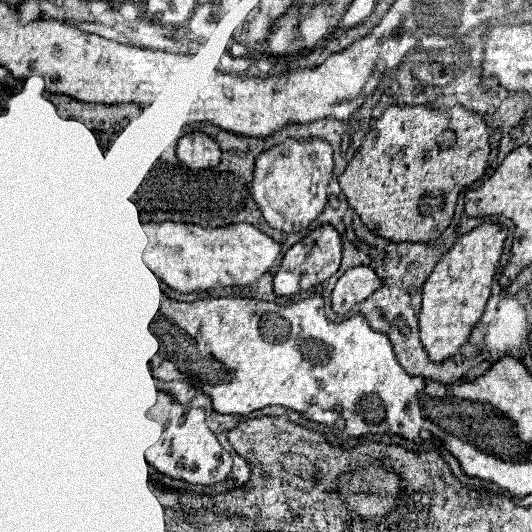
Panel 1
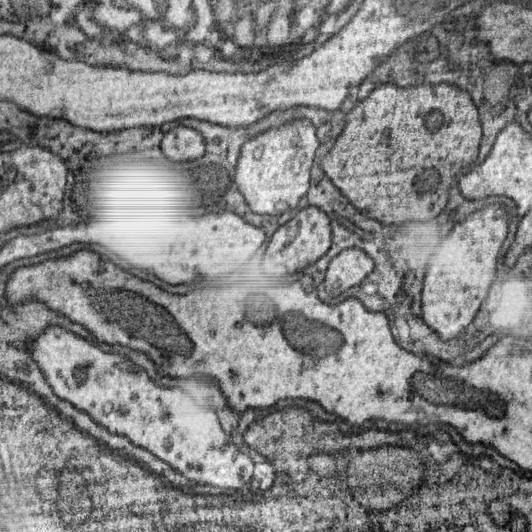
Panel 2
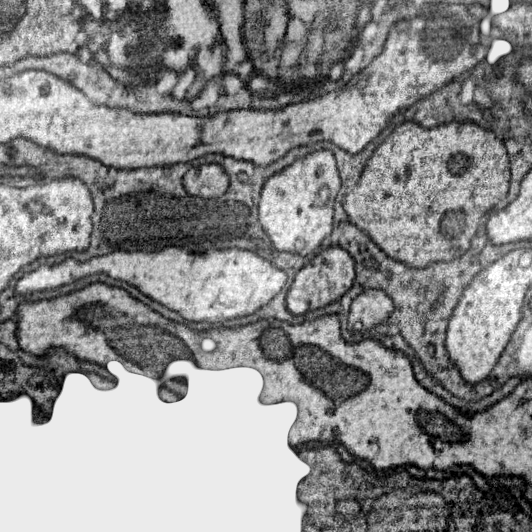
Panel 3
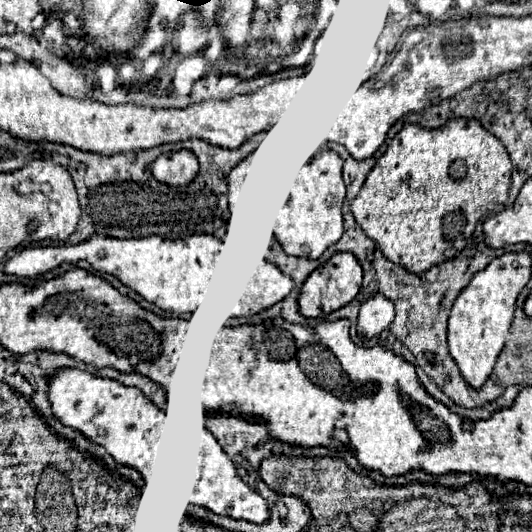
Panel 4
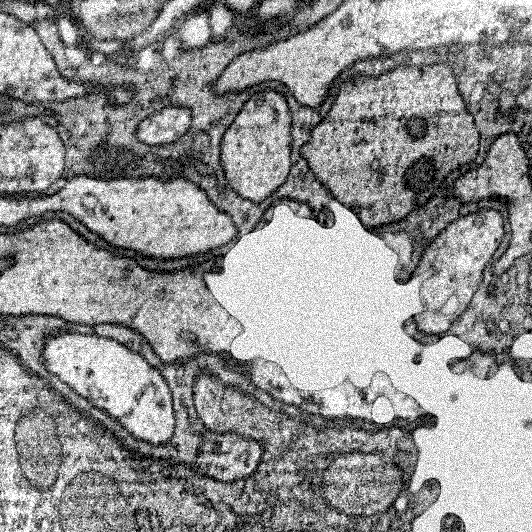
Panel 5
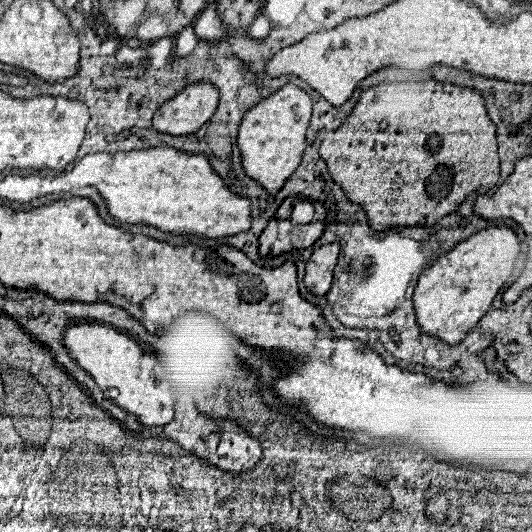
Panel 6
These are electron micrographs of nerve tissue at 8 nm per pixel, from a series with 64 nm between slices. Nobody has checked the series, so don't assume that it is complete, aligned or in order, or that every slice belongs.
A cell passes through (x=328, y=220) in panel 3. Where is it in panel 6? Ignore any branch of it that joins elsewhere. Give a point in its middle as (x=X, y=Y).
(x=272, y=137)

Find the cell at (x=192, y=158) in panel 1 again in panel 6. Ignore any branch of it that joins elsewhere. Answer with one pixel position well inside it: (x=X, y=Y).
(x=185, y=114)

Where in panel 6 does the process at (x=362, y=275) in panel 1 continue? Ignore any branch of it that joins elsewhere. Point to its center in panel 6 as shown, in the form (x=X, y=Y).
(x=318, y=280)

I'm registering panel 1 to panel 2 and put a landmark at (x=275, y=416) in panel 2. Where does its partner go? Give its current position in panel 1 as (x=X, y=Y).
(x=263, y=419)

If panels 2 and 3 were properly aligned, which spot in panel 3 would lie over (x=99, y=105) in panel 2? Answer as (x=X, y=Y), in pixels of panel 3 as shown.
(x=124, y=143)

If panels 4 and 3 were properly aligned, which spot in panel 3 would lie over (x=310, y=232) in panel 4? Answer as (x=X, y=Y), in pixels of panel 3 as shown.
(x=300, y=227)

